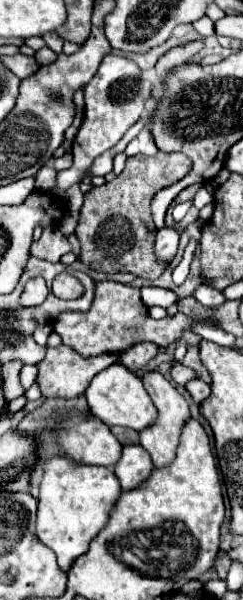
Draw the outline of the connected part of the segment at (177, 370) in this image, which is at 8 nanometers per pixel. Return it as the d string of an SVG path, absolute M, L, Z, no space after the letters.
M175 363L173 369L171 369L171 377L173 377L173 381L175 381L177 385L185 385L187 381L195 379L197 375L195 375L195 371L193 371L191 367L185 367L185 365L181 365L181 363Z

